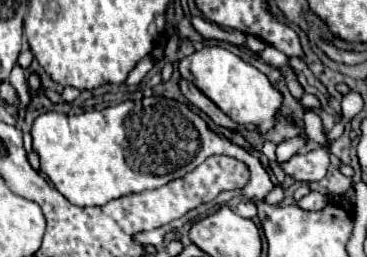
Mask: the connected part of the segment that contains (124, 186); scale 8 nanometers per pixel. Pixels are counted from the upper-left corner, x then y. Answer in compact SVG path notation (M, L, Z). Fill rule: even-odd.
M144 97L140 115L134 115L134 107L120 103L102 111L82 113L68 117L64 113L46 111L32 123L32 147L40 157L40 171L50 183L74 205L94 207L106 205L128 193L144 189L156 189L172 179L178 179L198 167L210 155L226 155L240 159L250 169L248 185L236 191L236 195L260 201L274 187L266 167L256 155L234 145L222 135L210 131L206 121L190 111L188 105L166 97ZM126 125L130 125L130 137L126 137Z

